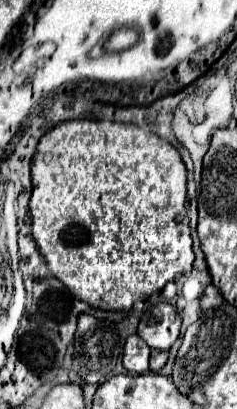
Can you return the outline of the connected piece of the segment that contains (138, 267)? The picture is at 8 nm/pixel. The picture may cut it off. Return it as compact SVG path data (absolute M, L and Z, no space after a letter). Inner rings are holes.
M76 119L76 121L64 121L50 129L38 143L34 159L32 159L32 195L30 195L30 215L32 215L32 235L40 249L40 255L46 259L50 273L60 279L74 297L82 299L84 303L102 309L102 311L128 311L136 301L148 299L152 293L162 291L162 287L172 281L176 275L188 273L194 263L194 251L192 251L192 237L186 217L186 167L180 159L180 153L174 145L168 141L156 137L150 131L144 131L136 125L124 125L124 123L112 123L112 121L88 121L88 119ZM182 215L184 219L178 223L176 217Z

